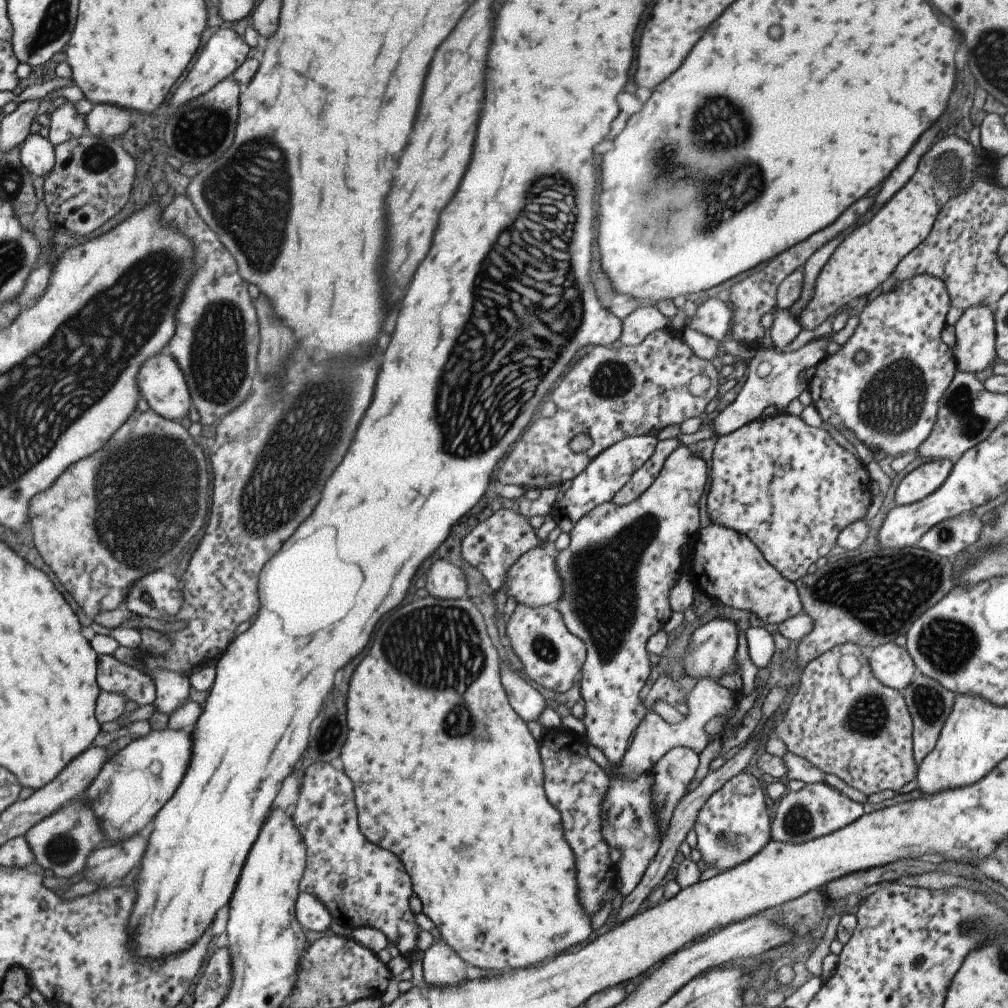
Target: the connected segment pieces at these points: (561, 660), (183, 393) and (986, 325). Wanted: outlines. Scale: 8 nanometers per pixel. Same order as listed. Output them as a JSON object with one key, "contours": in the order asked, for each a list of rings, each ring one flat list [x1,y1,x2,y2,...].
{"contours":[[[517,605,505,626,505,635,529,680,553,692,565,692,571,688,573,680,579,676,586,650,583,641,565,628,562,616,552,605,537,608]],[[167,346,163,350,159,356,151,356,151,360,143,362,137,388,153,412,170,421,181,420,191,405,188,386]],[[975,305,963,311,953,328,955,340,950,349,956,372,974,375,991,368,996,356,993,311]]]}

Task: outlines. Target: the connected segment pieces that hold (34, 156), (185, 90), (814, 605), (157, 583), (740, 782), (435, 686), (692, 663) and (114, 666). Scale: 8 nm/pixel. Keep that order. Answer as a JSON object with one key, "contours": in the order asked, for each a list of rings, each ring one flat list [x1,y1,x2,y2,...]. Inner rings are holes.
{"contours":[[[39,134,28,135,19,146,19,158,33,176,45,175,54,165,54,147]],[[231,29,212,30,212,34,203,46,200,55,197,54,197,58,195,58,195,62,191,66,191,72,187,72,185,80,181,80,179,86,175,88,175,92,169,100,169,108,171,110,176,109,177,106,201,96,219,81,227,78,247,58,247,50,249,50,249,47,235,31]],[[901,547,898,549,873,550,867,554,859,554,855,558,840,558,834,562,826,562,812,574,806,574,794,582,798,592,802,612,813,621,812,629,801,640,796,642,795,662,797,668,804,666,827,652,831,647,845,643,857,645,863,651,891,642,905,634,913,621,931,608,942,596,952,588,950,578,952,564,934,552,919,547]],[[159,569,151,571,126,590,122,608,139,616,167,621,178,611,181,604,179,588,181,582,177,582,173,574,161,572]],[[745,772,734,774,705,801,691,829,695,832,701,862,707,868,732,869,748,861,770,841,770,822,763,802,761,785]],[[463,596,461,599,419,598,411,600,405,606,397,606,387,612,375,632,369,646,369,652,357,664,351,674,347,688,347,738,341,746,343,772,354,788,356,823,361,834,375,846,387,849,401,860,405,872,409,875,413,894,419,899,422,913,439,930,442,942,449,945,465,963,507,972,507,968,523,968,527,964,539,962,541,958,563,952,569,946,583,942,591,924,577,904,575,896,575,872,573,872,573,854,561,836,561,824,555,807,543,796,541,786,542,764,538,753,538,744,524,722,515,714,500,683,499,657,485,631,483,617,475,605]],[[714,617,708,622,705,622,703,626,696,628,692,633,687,651,684,654,683,666,685,673,696,679,709,677,715,682,722,674,736,673,737,668,733,664,736,648,737,625,731,619]],[[113,655,98,656,96,683,101,691,122,694,125,701,131,700,137,706,154,701,154,682,128,662,118,661]]]}

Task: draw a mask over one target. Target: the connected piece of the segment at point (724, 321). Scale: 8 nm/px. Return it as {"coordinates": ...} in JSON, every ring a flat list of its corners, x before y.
{"coordinates":[[714,297,700,304,693,316,684,317,684,325,681,328,684,330,684,327,687,326,699,334,705,334,713,340,722,342,728,334,730,314,729,304]]}

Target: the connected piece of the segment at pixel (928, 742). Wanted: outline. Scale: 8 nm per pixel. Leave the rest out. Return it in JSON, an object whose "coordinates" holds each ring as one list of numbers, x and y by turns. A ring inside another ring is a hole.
{"coordinates":[[917,670,913,673,910,683,901,690,901,693,907,707,907,712,909,712,912,720,912,757,918,767,918,764,935,746,941,727,949,716,954,694,943,688,936,680,923,676]]}

